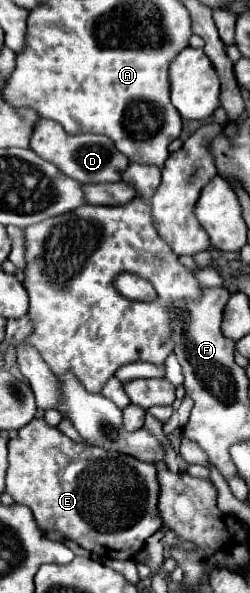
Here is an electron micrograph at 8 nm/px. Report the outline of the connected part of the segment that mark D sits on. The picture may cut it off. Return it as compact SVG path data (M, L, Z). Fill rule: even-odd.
M39 118L33 136L31 136L31 148L43 156L45 160L57 164L61 172L65 172L69 178L91 184L91 182L121 182L121 174L129 166L127 156L123 156L111 138L105 138L103 134L65 134L65 130L47 118Z

